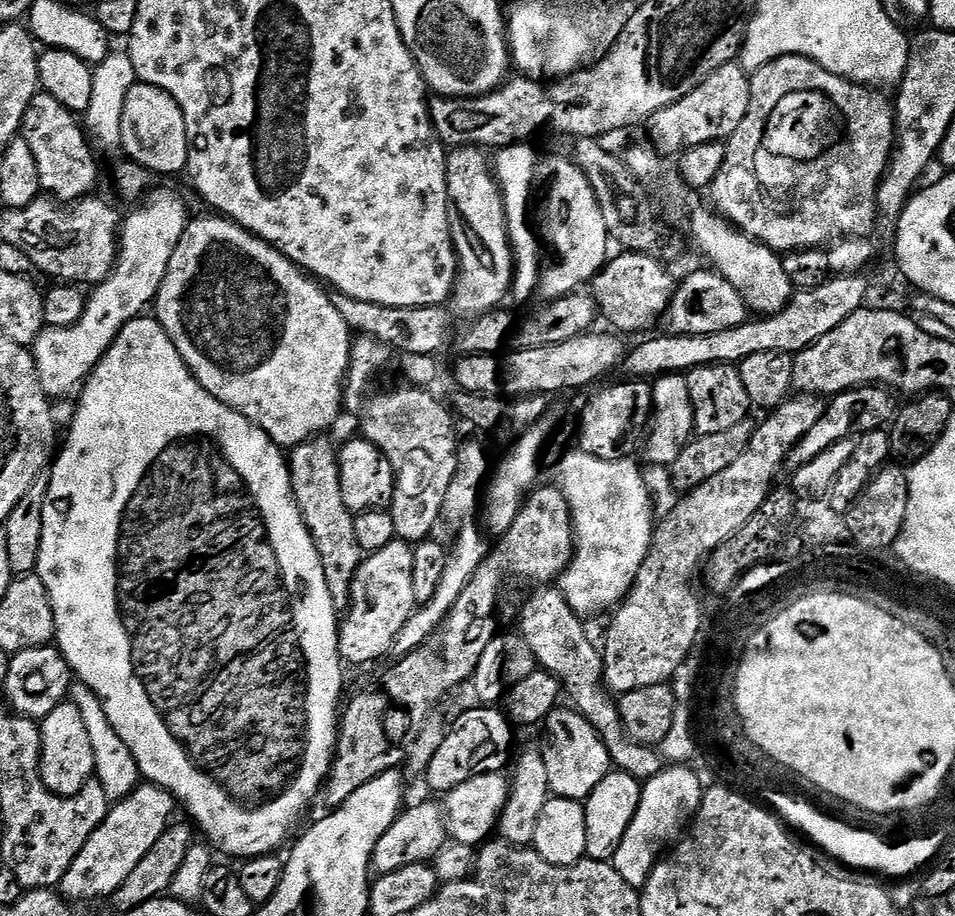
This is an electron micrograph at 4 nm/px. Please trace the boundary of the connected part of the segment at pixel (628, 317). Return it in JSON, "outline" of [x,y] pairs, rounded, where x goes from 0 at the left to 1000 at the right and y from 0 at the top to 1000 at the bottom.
{"outline":[[[650,274],[649,279],[642,278],[637,287],[629,293],[628,298],[618,307],[618,322],[624,329],[627,344],[638,349],[640,357],[646,364],[653,362],[674,362],[683,353],[690,350],[694,346],[695,340],[699,336],[699,331],[704,329],[704,322],[708,319],[710,309],[709,302],[704,302],[697,294],[690,287],[686,279],[668,277],[667,275]]]}

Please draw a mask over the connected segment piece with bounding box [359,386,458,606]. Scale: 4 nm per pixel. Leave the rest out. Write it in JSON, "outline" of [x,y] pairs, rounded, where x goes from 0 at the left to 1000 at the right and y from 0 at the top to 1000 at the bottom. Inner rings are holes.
{"outline":[[[437,421],[422,422],[416,428],[394,432],[382,443],[376,475],[396,487],[413,513],[415,534],[408,558],[416,586],[435,596],[431,599],[434,657],[439,662],[450,657],[459,646],[459,635],[463,635],[463,626],[467,622],[470,599],[457,590],[444,588],[465,563],[467,535],[477,516],[480,479],[470,447],[464,440],[461,442],[451,432],[451,427]],[[439,590],[444,591],[439,595]]]}

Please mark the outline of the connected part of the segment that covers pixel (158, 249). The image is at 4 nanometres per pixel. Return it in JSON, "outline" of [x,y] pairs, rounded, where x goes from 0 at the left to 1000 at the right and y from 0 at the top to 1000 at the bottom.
{"outline":[[[160,207],[141,224],[135,236],[129,237],[124,259],[121,286],[117,289],[117,298],[105,310],[99,311],[91,320],[85,346],[76,355],[68,358],[47,357],[42,367],[31,377],[34,391],[38,396],[38,412],[44,426],[51,434],[71,432],[81,427],[91,415],[92,409],[103,400],[103,395],[113,384],[121,366],[138,349],[152,344],[151,336],[162,329],[165,317],[170,312],[170,303],[174,303],[174,295],[178,290],[178,282],[182,282],[182,273],[191,260],[193,249],[198,242],[199,233],[193,223],[180,210]]]}

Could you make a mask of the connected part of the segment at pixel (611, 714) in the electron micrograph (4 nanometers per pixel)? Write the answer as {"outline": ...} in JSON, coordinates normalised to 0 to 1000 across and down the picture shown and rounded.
{"outline":[[[565,640],[558,646],[561,647],[550,657],[549,665],[545,668],[545,698],[557,711],[564,728],[583,738],[594,763],[596,760],[603,776],[614,783],[618,793],[622,793],[642,835],[671,854],[685,849],[693,837],[692,822],[686,816],[667,812],[653,796],[646,765],[632,748],[632,718],[629,709],[620,704],[620,699],[612,687],[613,678],[595,660],[585,641]]]}

